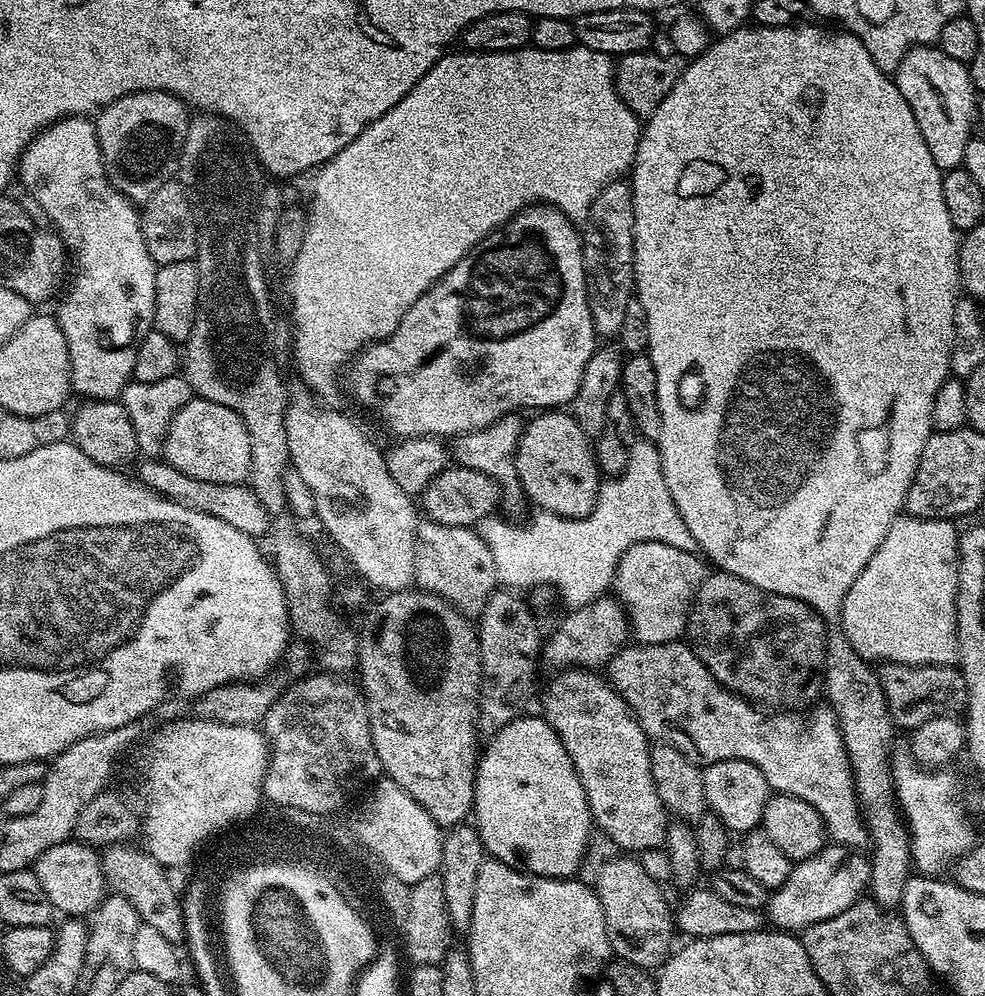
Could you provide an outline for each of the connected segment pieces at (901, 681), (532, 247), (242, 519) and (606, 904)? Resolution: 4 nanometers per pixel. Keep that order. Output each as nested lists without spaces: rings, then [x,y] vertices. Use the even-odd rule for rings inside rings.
[[[884,662],[879,665],[878,671],[882,682],[882,690],[886,694],[888,709],[892,715],[892,723],[897,729],[911,730],[917,728],[922,726],[922,722],[926,722],[935,716],[959,713],[967,705],[968,691],[959,667],[943,664],[890,664]]]
[[[534,204],[523,208],[505,222],[505,224],[493,230],[487,238],[480,244],[475,244],[470,251],[466,253],[461,260],[458,261],[450,270],[446,270],[446,274],[442,277],[433,288],[426,294],[422,294],[422,298],[418,298],[418,302],[414,302],[414,306],[410,306],[410,310],[406,310],[406,314],[400,319],[400,324],[394,330],[394,334],[390,334],[385,340],[381,340],[369,347],[363,354],[357,355],[351,361],[348,372],[348,388],[352,391],[352,396],[365,408],[368,412],[373,412],[378,419],[384,423],[384,428],[388,432],[393,432],[396,438],[411,438],[414,436],[434,436],[437,438],[455,438],[457,436],[465,436],[468,432],[477,432],[486,426],[490,426],[494,421],[515,413],[516,408],[536,408],[532,410],[556,410],[561,406],[571,405],[574,394],[578,394],[578,382],[582,382],[582,370],[586,370],[586,362],[590,362],[592,353],[598,347],[598,337],[596,335],[596,327],[594,326],[594,318],[590,314],[590,306],[588,305],[588,291],[586,290],[586,273],[584,273],[584,245],[582,243],[581,233],[578,231],[577,225],[566,218],[566,214],[562,214],[557,208],[550,207],[549,204]]]
[[[144,458],[135,465],[135,475],[141,484],[153,488],[159,496],[173,500],[176,504],[190,506],[202,514],[214,514],[214,518],[222,518],[222,522],[230,522],[234,530],[242,530],[242,534],[253,538],[267,533],[270,528],[270,517],[264,508],[264,503],[254,494],[247,484],[215,484],[202,482],[202,478],[190,478],[190,474],[182,474],[174,466],[170,466],[163,458]]]
[[[617,855],[616,859],[602,866],[594,891],[604,911],[608,944],[617,961],[645,970],[656,970],[673,951],[674,908],[668,905],[660,888],[663,888],[661,881],[650,878],[650,874],[642,870],[639,859],[631,855]]]

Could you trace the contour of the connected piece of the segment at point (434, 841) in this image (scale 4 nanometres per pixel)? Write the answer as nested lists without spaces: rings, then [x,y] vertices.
[[[388,777],[375,781],[364,798],[356,818],[357,841],[381,861],[396,880],[406,885],[417,884],[422,878],[433,875],[441,858],[439,825]]]

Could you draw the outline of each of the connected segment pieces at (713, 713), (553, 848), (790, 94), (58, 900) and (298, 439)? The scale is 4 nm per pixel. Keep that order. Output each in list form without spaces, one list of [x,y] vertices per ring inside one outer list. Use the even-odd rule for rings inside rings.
[[[677,642],[675,644],[640,644],[639,646],[635,646],[636,648],[631,648],[631,646],[625,646],[620,649],[619,652],[616,653],[615,656],[612,657],[611,660],[608,661],[606,665],[606,679],[609,684],[612,685],[613,688],[616,689],[616,692],[627,702],[629,709],[634,713],[636,721],[639,722],[639,724],[642,726],[642,730],[649,736],[653,741],[662,743],[662,744],[669,744],[670,746],[674,746],[678,750],[682,750],[682,754],[686,754],[686,758],[690,758],[693,760],[696,764],[699,764],[701,766],[707,766],[710,764],[713,764],[714,762],[722,762],[723,760],[745,760],[746,762],[750,762],[754,766],[758,766],[758,770],[762,770],[762,774],[766,778],[766,782],[768,783],[769,789],[773,793],[779,794],[781,796],[797,796],[798,798],[802,798],[802,802],[810,802],[810,806],[814,806],[820,814],[822,814],[822,818],[824,819],[824,826],[828,829],[829,837],[835,843],[838,844],[844,844],[847,846],[847,848],[854,848],[857,850],[863,849],[865,845],[869,843],[868,838],[868,826],[867,823],[861,813],[860,810],[860,801],[856,799],[856,780],[852,776],[852,763],[850,762],[850,758],[848,757],[848,751],[846,750],[846,746],[844,745],[844,739],[842,738],[842,734],[840,733],[840,723],[838,722],[838,718],[836,717],[835,712],[832,711],[831,707],[823,706],[824,708],[816,708],[813,707],[811,710],[813,712],[808,712],[805,714],[805,716],[799,716],[799,711],[796,710],[772,710],[776,712],[772,712],[769,714],[769,716],[763,716],[762,713],[759,712],[757,705],[753,703],[751,700],[745,700],[743,696],[737,696],[735,692],[728,691],[727,688],[724,688],[719,684],[716,679],[714,678],[714,674],[710,674],[710,670],[706,670],[706,666],[704,663],[695,656],[694,653],[692,653],[691,647],[687,643],[684,642]]]
[[[521,714],[515,720],[511,720],[506,726],[502,726],[502,730],[498,730],[498,734],[494,734],[487,741],[488,749],[483,749],[482,755],[479,757],[476,765],[476,803],[474,805],[474,824],[478,829],[481,842],[484,844],[485,853],[493,860],[501,860],[503,864],[513,866],[519,865],[520,859],[524,859],[523,867],[531,872],[534,876],[549,876],[550,878],[558,878],[566,880],[575,877],[580,871],[580,863],[584,860],[584,851],[588,845],[588,837],[594,831],[592,823],[592,815],[590,814],[590,806],[586,802],[586,790],[582,790],[582,782],[578,782],[578,774],[574,770],[574,762],[570,762],[570,754],[566,754],[566,746],[562,746],[562,742],[558,738],[558,734],[554,734],[554,730],[549,726],[543,715],[528,716],[529,714]]]
[[[800,22],[786,28],[741,26],[732,32],[723,33],[719,38],[713,39],[700,56],[689,59],[683,65],[680,77],[674,82],[674,90],[670,90],[670,94],[662,98],[655,112],[647,117],[640,134],[636,160],[630,169],[634,202],[634,274],[636,275],[634,296],[642,302],[642,310],[646,310],[648,327],[646,354],[654,362],[654,374],[658,374],[658,406],[662,410],[662,434],[658,447],[662,474],[666,478],[670,498],[674,498],[674,506],[678,506],[678,514],[682,514],[682,522],[686,522],[686,530],[694,534],[696,548],[713,565],[716,563],[715,567],[719,571],[734,574],[758,586],[763,592],[782,594],[786,598],[798,598],[806,602],[826,622],[836,622],[840,619],[840,608],[844,605],[846,594],[850,586],[854,586],[854,578],[858,578],[866,562],[874,558],[890,526],[897,516],[901,515],[904,499],[914,482],[914,474],[922,458],[922,450],[934,431],[932,426],[934,394],[938,394],[942,382],[950,379],[952,370],[950,354],[956,337],[954,326],[954,310],[958,299],[956,288],[958,292],[961,287],[960,246],[958,230],[954,222],[950,222],[946,201],[942,199],[944,181],[942,169],[934,162],[926,146],[926,138],[922,138],[922,130],[918,130],[914,110],[910,110],[906,98],[902,98],[895,79],[881,70],[874,62],[874,58],[870,58],[870,50],[866,50],[866,46],[862,46],[859,38],[853,36],[851,32],[847,30],[831,32],[828,28],[804,23]]]
[[[65,842],[58,846],[50,846],[38,857],[34,865],[38,882],[42,882],[42,890],[46,890],[46,898],[50,898],[53,909],[57,913],[65,912],[68,918],[84,918],[95,912],[96,907],[106,895],[104,871],[100,865],[97,849],[89,848],[79,842]]]
[[[296,382],[287,389],[284,425],[288,459],[314,494],[315,519],[348,555],[365,585],[377,588],[380,594],[411,589],[416,579],[417,505],[390,478],[384,452],[376,449],[375,442],[350,417],[320,404],[307,383]]]

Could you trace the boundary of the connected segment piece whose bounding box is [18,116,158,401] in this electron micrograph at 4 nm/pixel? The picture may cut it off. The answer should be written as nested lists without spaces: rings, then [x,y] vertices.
[[[68,116],[64,120],[57,120],[55,124],[41,130],[34,139],[24,149],[23,155],[20,156],[18,165],[18,180],[25,184],[26,190],[30,191],[35,201],[42,206],[51,220],[51,227],[57,236],[60,237],[65,249],[76,259],[76,273],[71,273],[70,283],[63,293],[64,301],[60,304],[60,329],[66,338],[66,346],[70,350],[70,370],[72,372],[72,390],[78,397],[85,401],[89,400],[114,400],[119,397],[120,391],[132,380],[132,371],[134,370],[134,358],[138,358],[138,346],[146,334],[153,331],[156,319],[154,318],[154,306],[156,305],[156,269],[157,265],[150,258],[150,250],[146,250],[146,242],[142,238],[142,226],[140,225],[140,213],[137,205],[131,200],[126,199],[121,192],[108,180],[108,175],[104,170],[102,154],[98,146],[98,134],[96,125],[88,116]]]

